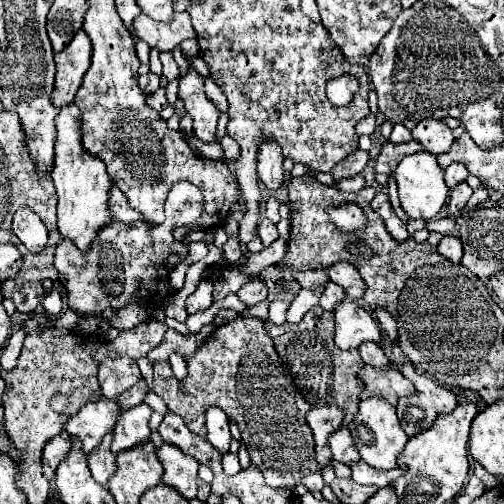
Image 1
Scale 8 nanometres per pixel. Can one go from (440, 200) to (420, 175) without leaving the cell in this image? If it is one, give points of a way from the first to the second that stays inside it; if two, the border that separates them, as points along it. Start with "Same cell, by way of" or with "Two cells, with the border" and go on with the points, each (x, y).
Same cell, by way of (427, 188)

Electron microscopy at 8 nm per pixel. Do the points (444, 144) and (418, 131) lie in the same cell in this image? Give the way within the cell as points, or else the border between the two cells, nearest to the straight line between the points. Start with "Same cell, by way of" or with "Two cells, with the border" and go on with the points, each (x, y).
Same cell, by way of (428, 134)

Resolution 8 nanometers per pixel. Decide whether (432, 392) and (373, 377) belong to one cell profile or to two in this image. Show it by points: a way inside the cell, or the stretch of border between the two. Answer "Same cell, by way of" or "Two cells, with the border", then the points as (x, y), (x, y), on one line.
Two cells, with the border (396, 406), (402, 397), (412, 396), (414, 393), (417, 393), (415, 385), (406, 376), (403, 376), (403, 373), (398, 369), (399, 366)

